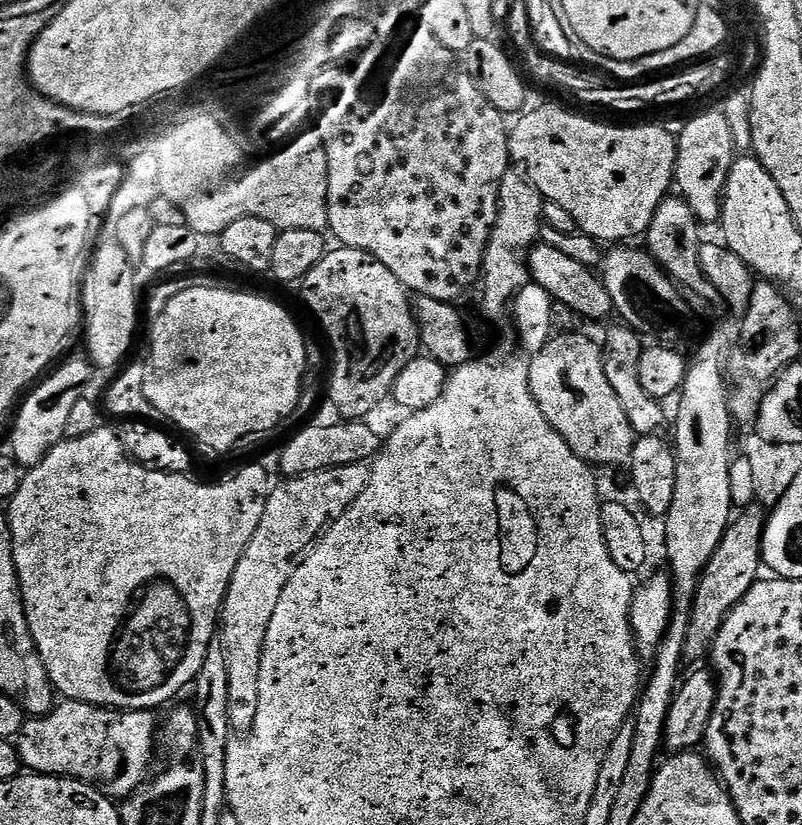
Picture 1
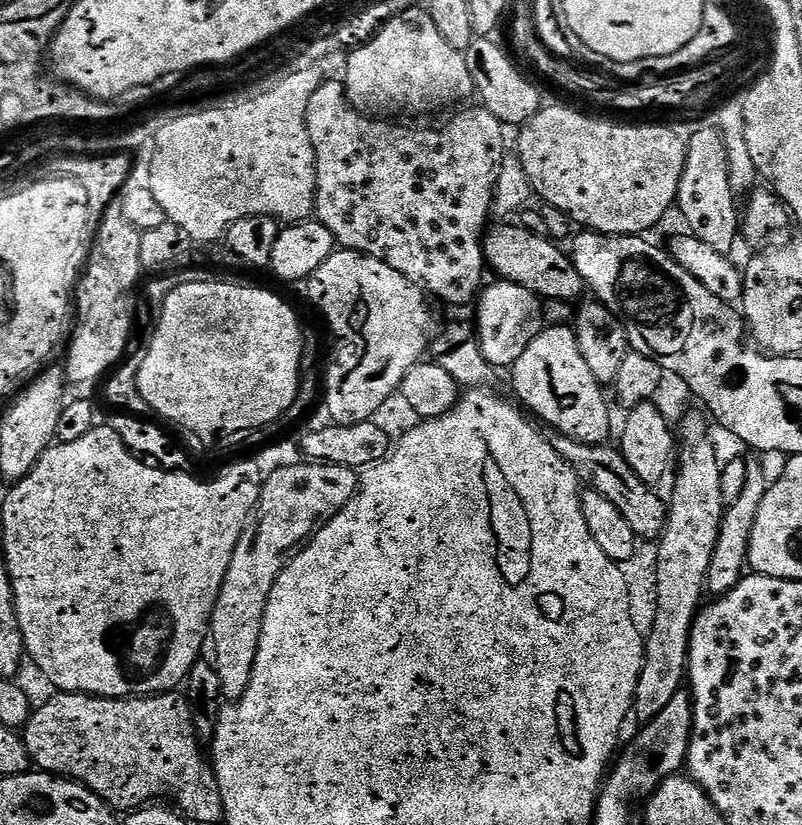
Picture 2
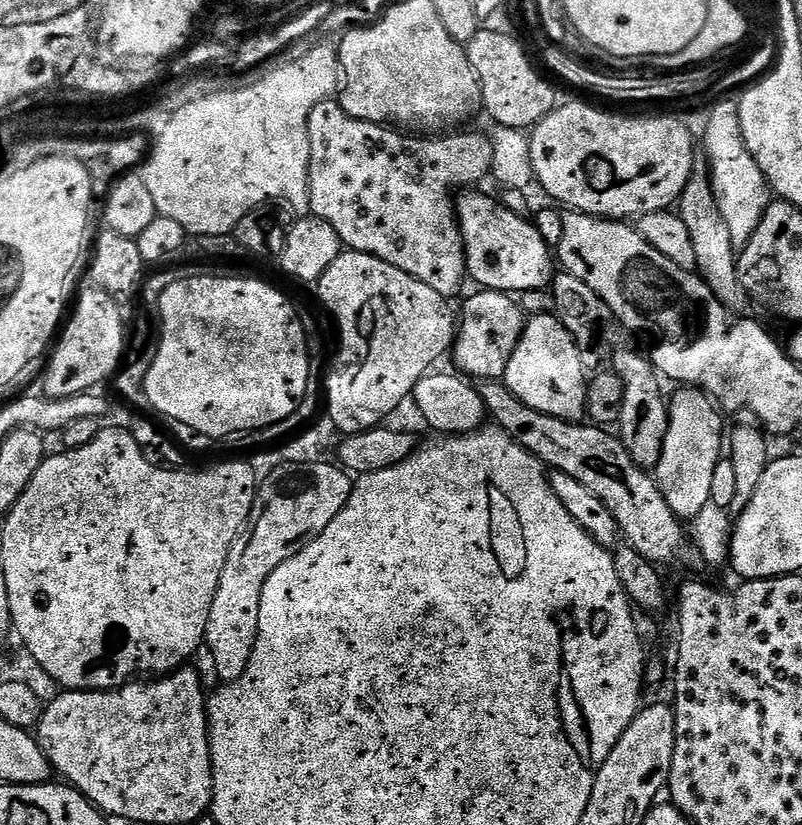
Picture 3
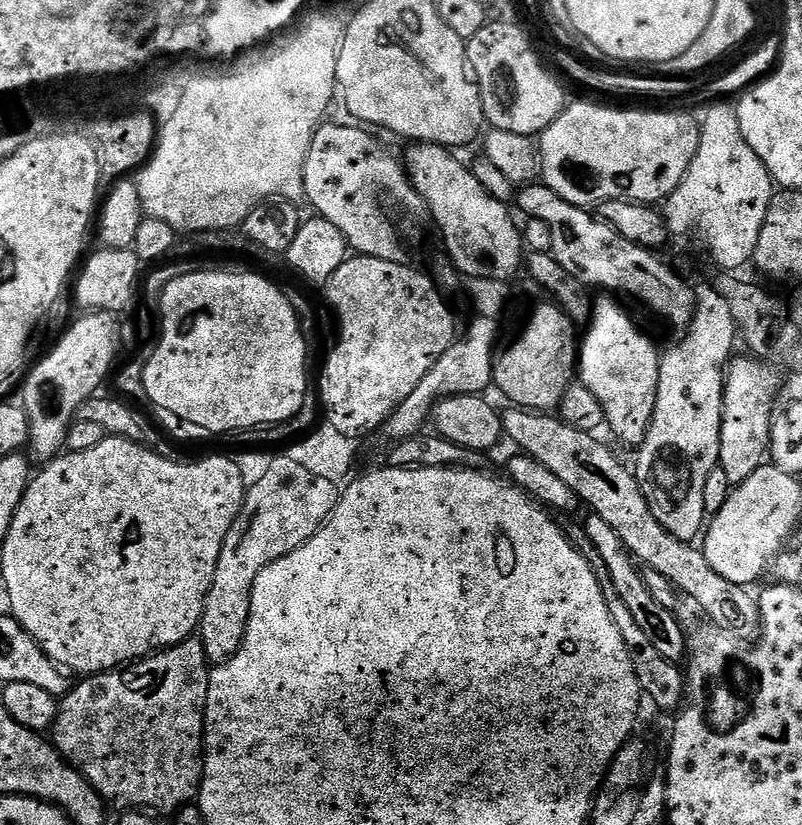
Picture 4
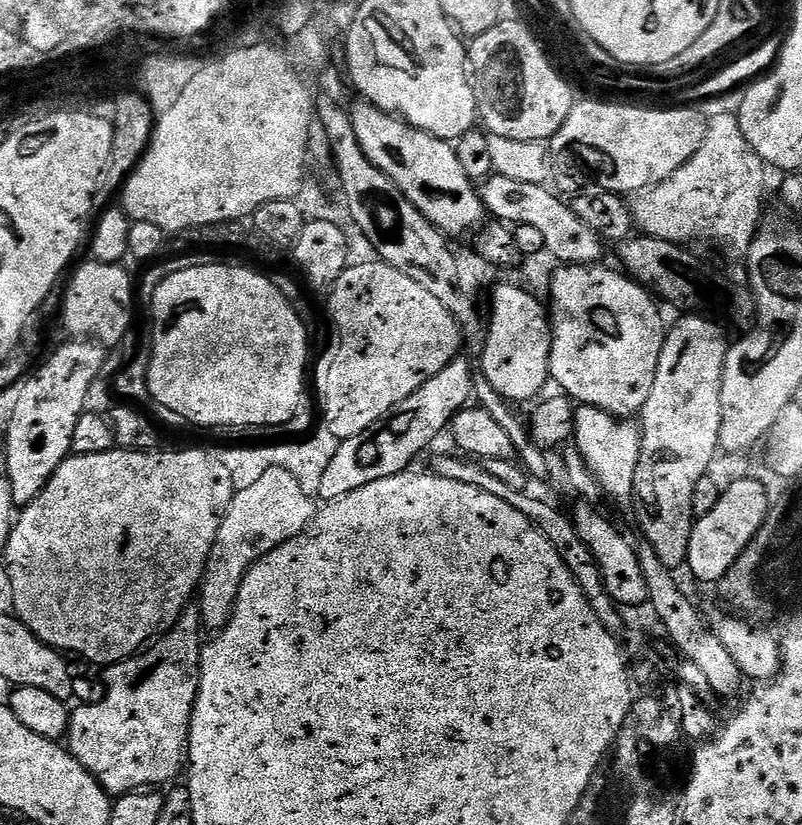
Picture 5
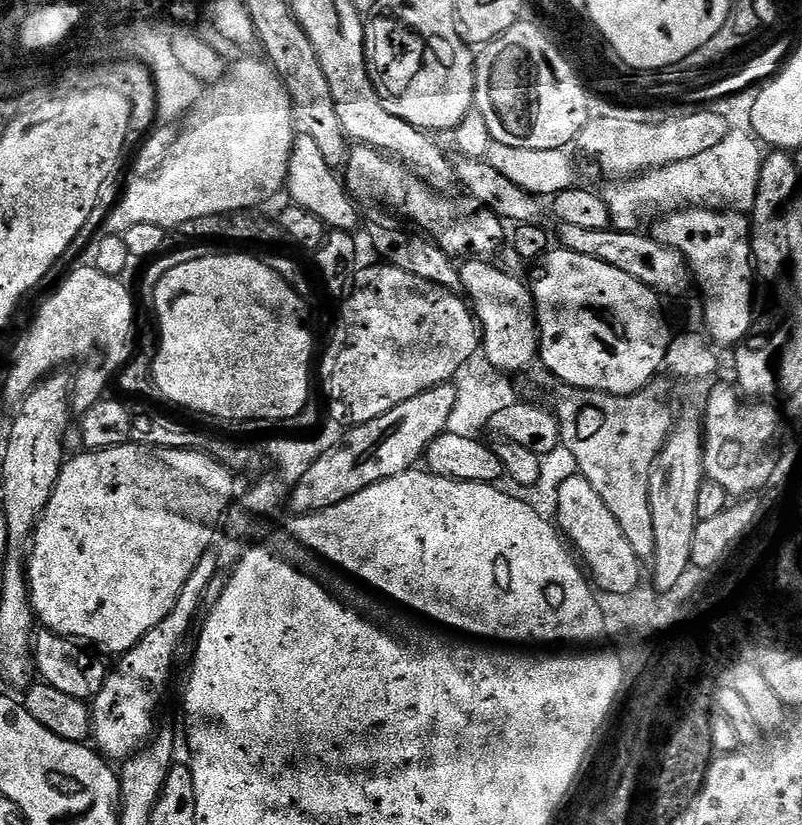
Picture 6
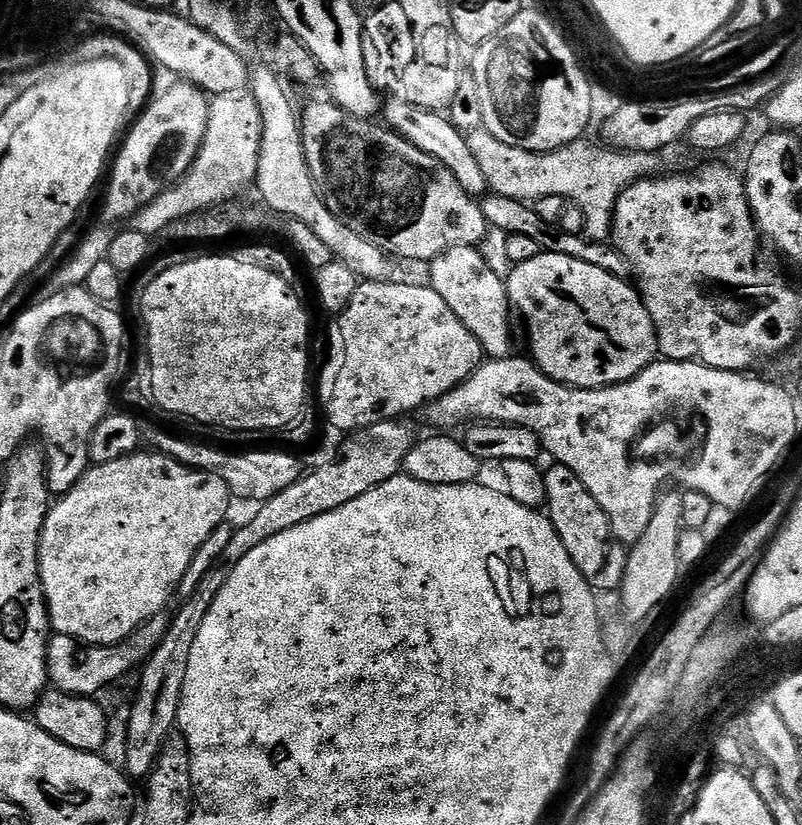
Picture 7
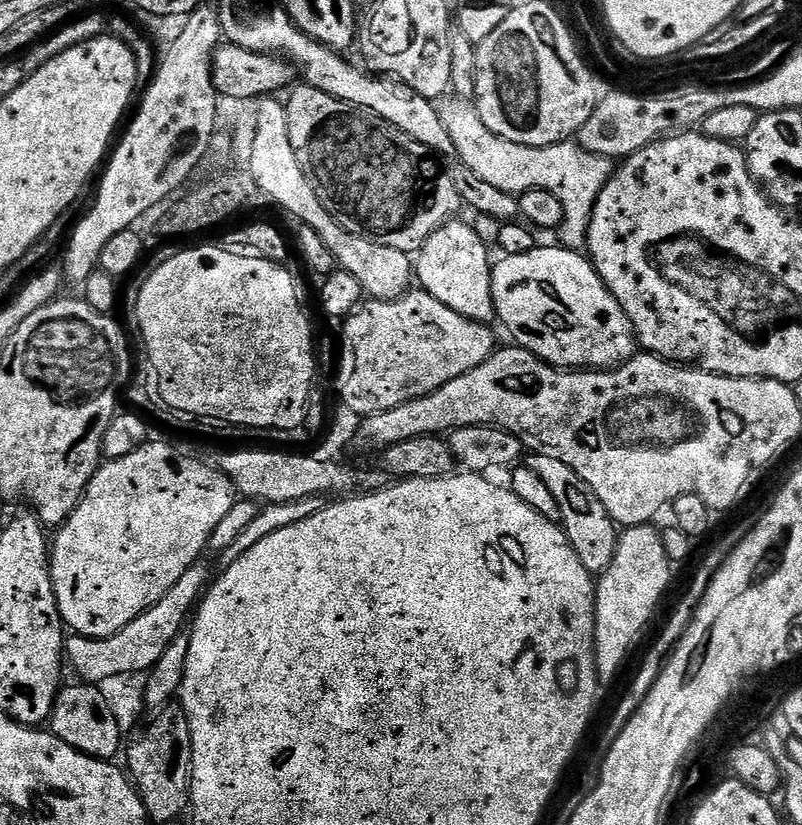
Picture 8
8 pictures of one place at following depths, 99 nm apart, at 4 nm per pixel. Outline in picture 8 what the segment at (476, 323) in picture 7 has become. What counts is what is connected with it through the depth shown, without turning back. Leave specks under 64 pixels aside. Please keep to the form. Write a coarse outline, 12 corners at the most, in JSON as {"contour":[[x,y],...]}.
{"contour":[[449,222],[414,260],[419,287],[479,324],[496,320],[492,264]]}

